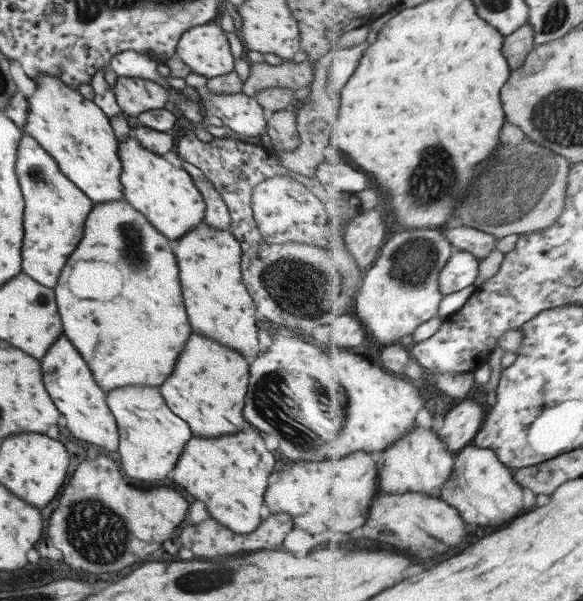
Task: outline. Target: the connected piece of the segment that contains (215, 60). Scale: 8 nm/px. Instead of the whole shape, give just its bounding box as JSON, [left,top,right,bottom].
[174,22,234,79]

